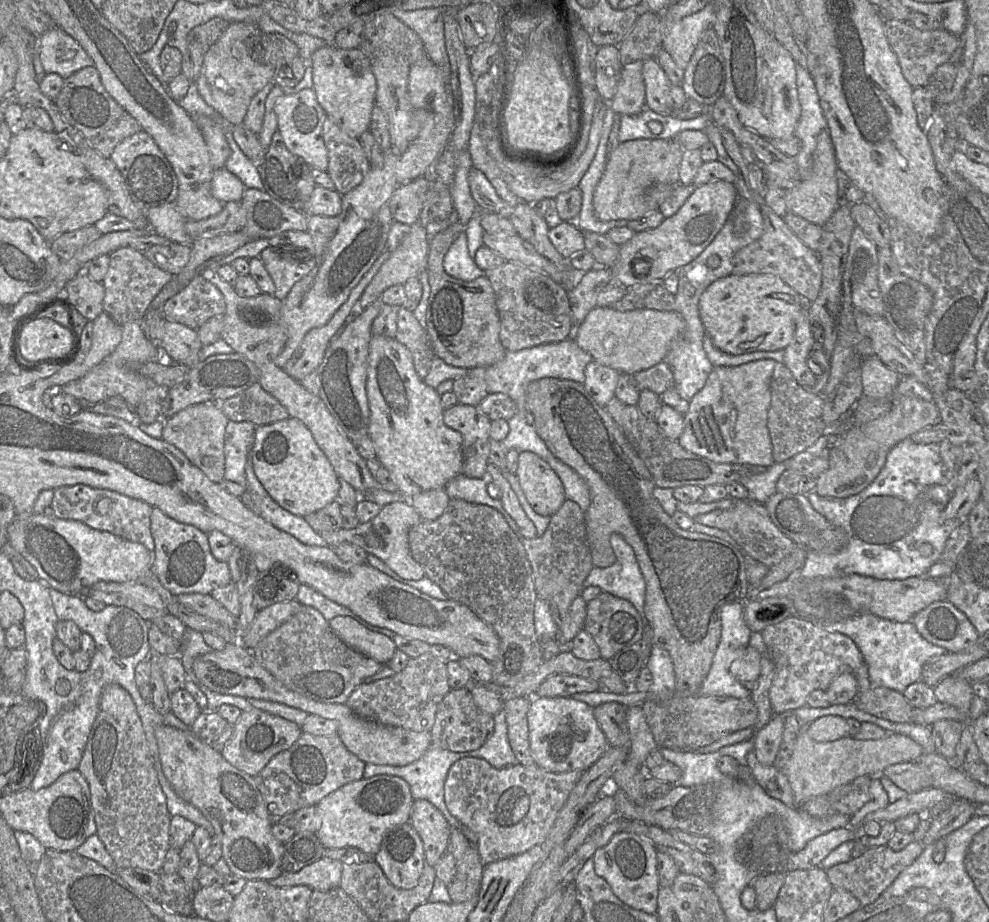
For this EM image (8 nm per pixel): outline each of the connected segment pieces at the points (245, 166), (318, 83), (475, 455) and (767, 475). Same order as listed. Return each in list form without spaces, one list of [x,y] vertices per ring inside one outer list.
[[[225,128],[225,137],[231,153],[224,168],[237,176],[246,188],[264,190],[258,168],[247,158],[235,142],[231,128]]]
[[[326,45],[311,57],[313,90],[317,101],[335,124],[354,138],[369,130],[371,113],[375,105],[376,79],[369,59],[360,48],[340,49]]]
[[[457,403],[444,409],[444,423],[463,437],[462,474],[471,478],[483,478],[489,457],[489,429],[491,421],[478,409]]]
[[[787,459],[782,463],[773,463],[765,472],[754,474],[742,479],[742,484],[748,489],[748,498],[766,503],[770,496],[777,492],[777,482],[787,469]]]

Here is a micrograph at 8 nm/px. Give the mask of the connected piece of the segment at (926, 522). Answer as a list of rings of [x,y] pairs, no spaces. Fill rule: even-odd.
[[[906,438],[901,442],[897,443],[888,453],[884,467],[879,472],[874,481],[867,486],[863,491],[856,495],[852,495],[847,498],[827,498],[820,496],[815,490],[808,492],[806,495],[812,504],[812,506],[821,513],[828,521],[832,524],[839,526],[845,530],[848,536],[847,547],[837,554],[824,554],[818,552],[808,552],[805,564],[799,570],[798,576],[803,580],[810,580],[816,578],[832,578],[832,577],[843,577],[851,574],[859,574],[862,576],[873,577],[882,580],[903,580],[909,577],[920,577],[925,576],[929,568],[937,561],[939,561],[946,541],[950,534],[962,523],[963,520],[967,519],[944,519],[943,509],[946,505],[940,505],[928,498],[926,498],[926,489],[930,486],[940,484],[944,475],[944,463],[940,455],[939,443],[921,444],[915,443],[910,438]]]

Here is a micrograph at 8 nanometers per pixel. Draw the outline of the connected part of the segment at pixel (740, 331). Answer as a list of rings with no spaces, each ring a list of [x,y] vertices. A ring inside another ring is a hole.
[[[730,274],[728,276],[717,279],[713,283],[711,283],[706,290],[702,293],[699,299],[699,314],[701,321],[704,325],[706,335],[708,335],[712,343],[719,350],[732,354],[732,355],[741,355],[745,353],[755,352],[755,351],[775,351],[785,349],[793,340],[796,328],[796,321],[798,318],[798,313],[804,307],[805,302],[813,302],[813,301],[805,301],[805,299],[797,293],[793,288],[791,288],[788,284],[786,284],[779,277],[772,274],[745,274],[745,275],[735,275]]]

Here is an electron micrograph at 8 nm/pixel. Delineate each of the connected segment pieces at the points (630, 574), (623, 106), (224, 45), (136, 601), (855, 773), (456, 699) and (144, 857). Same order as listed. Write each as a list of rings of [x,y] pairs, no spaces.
[[[612,534],[610,545],[615,555],[615,562],[605,568],[593,566],[583,582],[583,587],[595,586],[601,592],[607,592],[621,599],[629,601],[639,612],[644,622],[644,629],[648,626],[645,617],[645,581],[640,571],[633,548],[619,534]]]
[[[637,60],[622,67],[610,108],[618,115],[639,114],[645,108],[643,61]]]
[[[231,23],[204,56],[197,80],[199,94],[223,120],[233,126],[243,123],[253,96],[273,80],[274,66],[254,60],[245,45],[248,36],[261,32],[252,24]]]
[[[99,581],[81,595],[92,597],[106,606],[129,608],[149,623],[155,618],[169,613],[160,596],[138,581],[122,583]]]
[[[802,725],[790,759],[782,770],[793,792],[794,806],[801,809],[811,797],[825,795],[862,775],[879,776],[887,766],[916,760],[924,753],[922,746],[908,736],[891,733],[877,740],[844,736],[831,742],[817,742]]]
[[[467,688],[450,689],[437,706],[435,721],[429,731],[431,746],[451,752],[477,750],[485,742],[479,730],[479,710]]]
[[[107,684],[102,690],[98,715],[88,736],[78,771],[89,785],[96,834],[113,858],[116,867],[160,872],[170,847],[171,815],[167,810],[166,797],[158,780],[154,758],[135,703],[130,694],[118,684]]]

